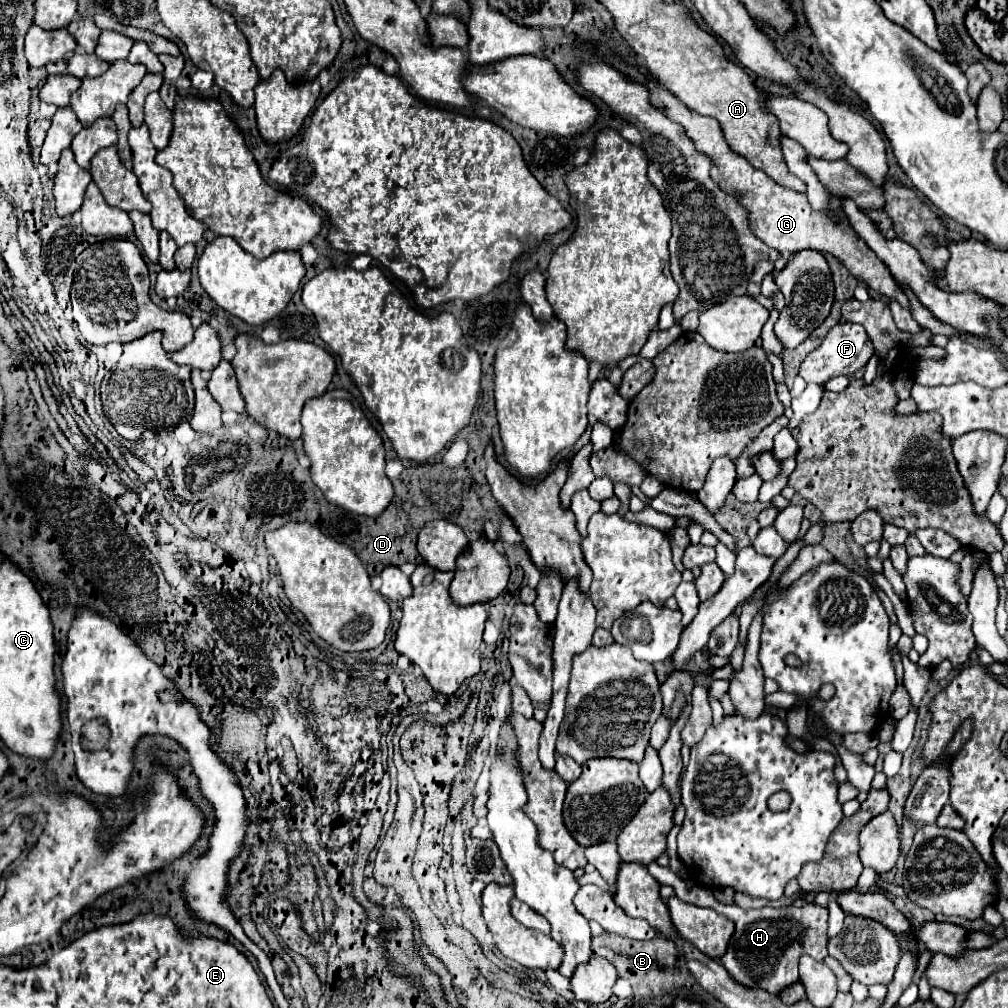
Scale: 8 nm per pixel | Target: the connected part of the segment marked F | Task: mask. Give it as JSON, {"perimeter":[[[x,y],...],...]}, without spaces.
{"perimeter":[[[841,321],[835,327],[829,329],[829,333],[825,335],[823,343],[813,349],[805,361],[801,363],[801,371],[799,375],[807,381],[807,383],[817,383],[817,385],[825,385],[829,379],[837,377],[837,375],[853,375],[855,371],[863,369],[867,365],[867,361],[873,355],[873,343],[871,339],[867,339],[867,333],[863,331],[861,325],[857,323],[847,323]]]}

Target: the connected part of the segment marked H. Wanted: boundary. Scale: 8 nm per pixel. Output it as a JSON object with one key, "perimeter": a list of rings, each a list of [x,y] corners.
{"perimeter":[[[651,863],[647,869],[661,885],[671,885],[681,901],[689,901],[699,907],[711,907],[737,923],[737,931],[733,933],[729,949],[721,957],[721,963],[735,981],[747,987],[761,987],[777,995],[791,983],[799,981],[797,963],[803,953],[811,955],[817,961],[823,961],[827,957],[827,907],[807,903],[803,907],[789,905],[781,909],[775,907],[741,909],[737,905],[719,903],[709,887],[703,887],[701,883],[695,881],[683,881],[667,867],[659,867],[657,863]]]}

